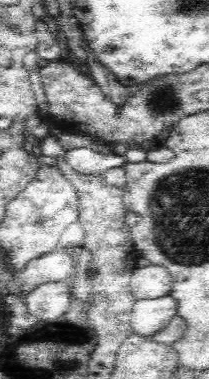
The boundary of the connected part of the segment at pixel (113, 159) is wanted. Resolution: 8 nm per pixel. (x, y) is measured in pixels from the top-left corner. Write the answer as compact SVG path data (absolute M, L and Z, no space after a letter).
M71 149L67 151L65 159L73 171L81 175L97 175L97 177L101 177L101 173L123 167L127 163L127 159L121 155L115 155L115 153L99 155L93 149Z

